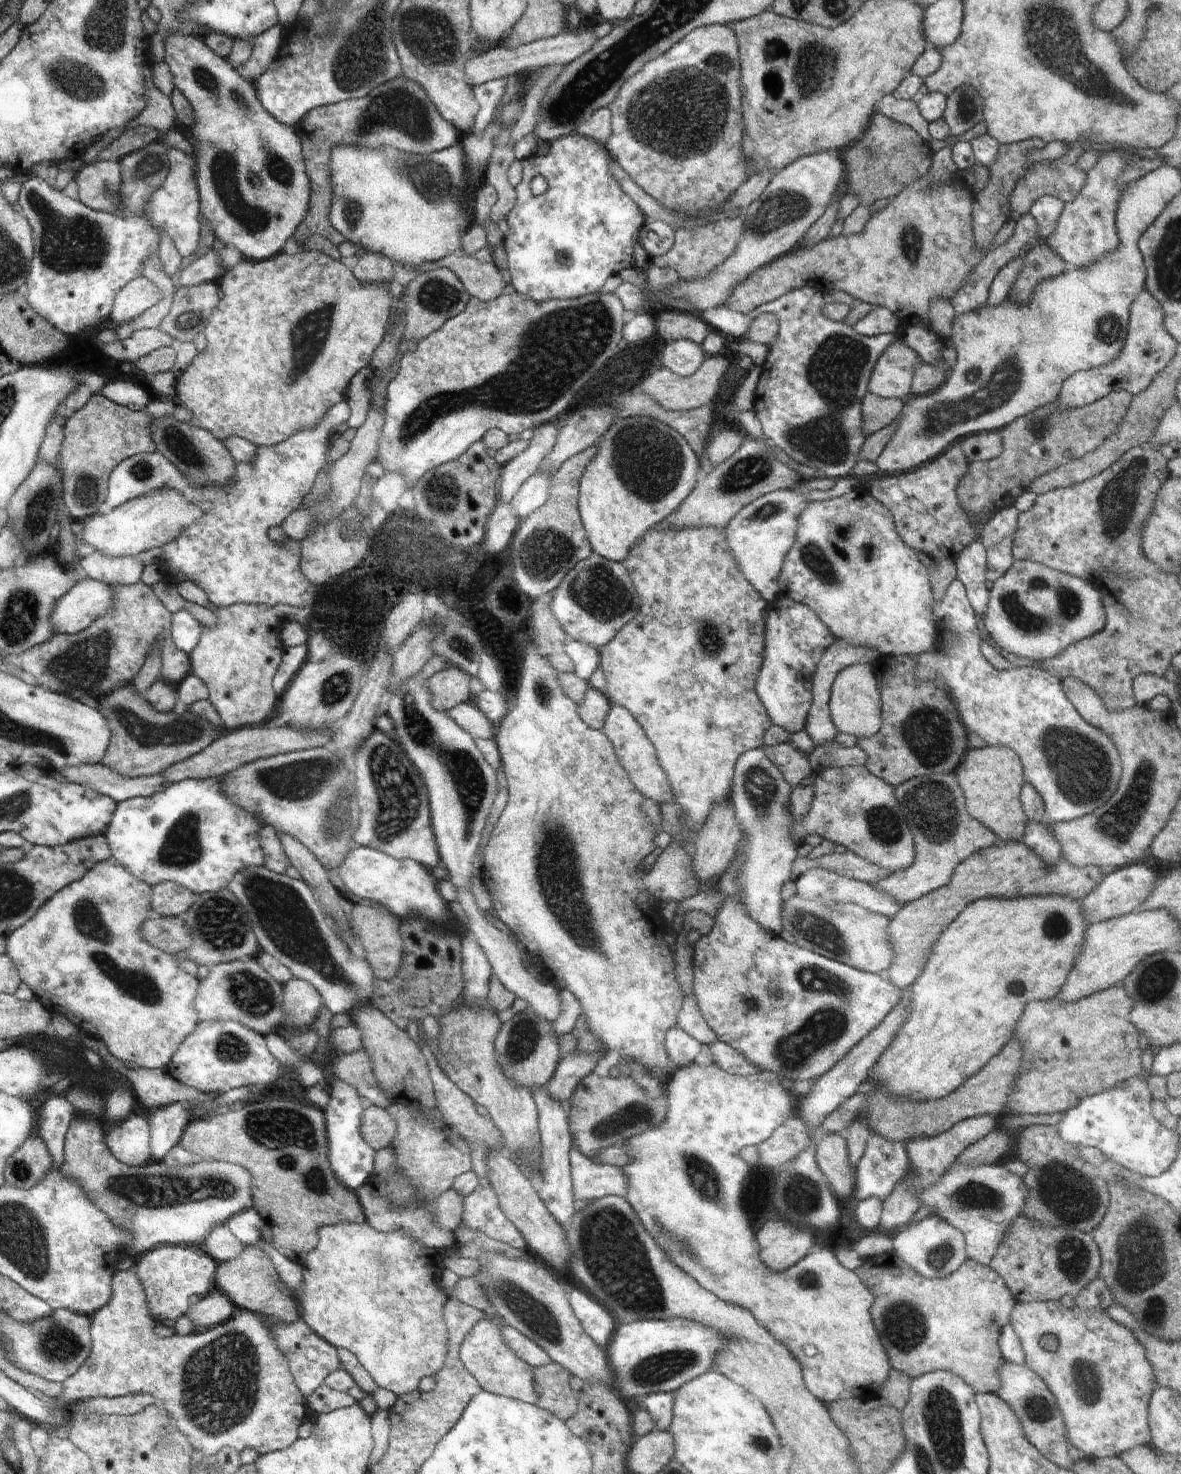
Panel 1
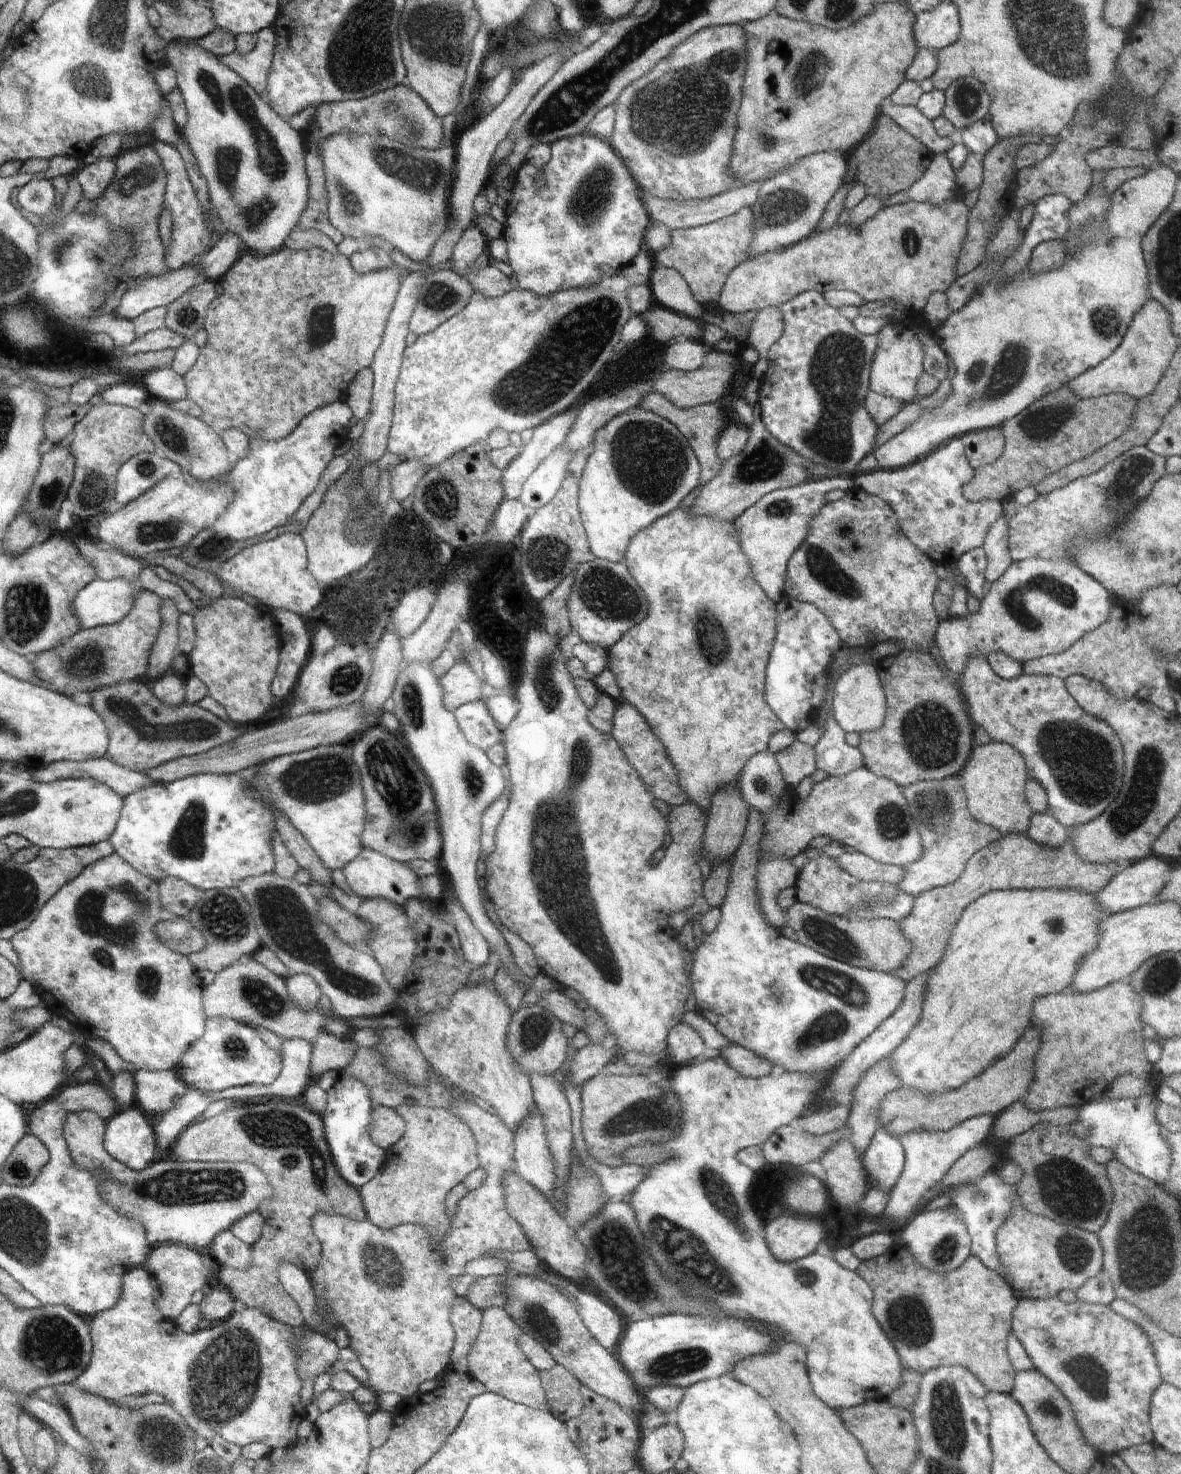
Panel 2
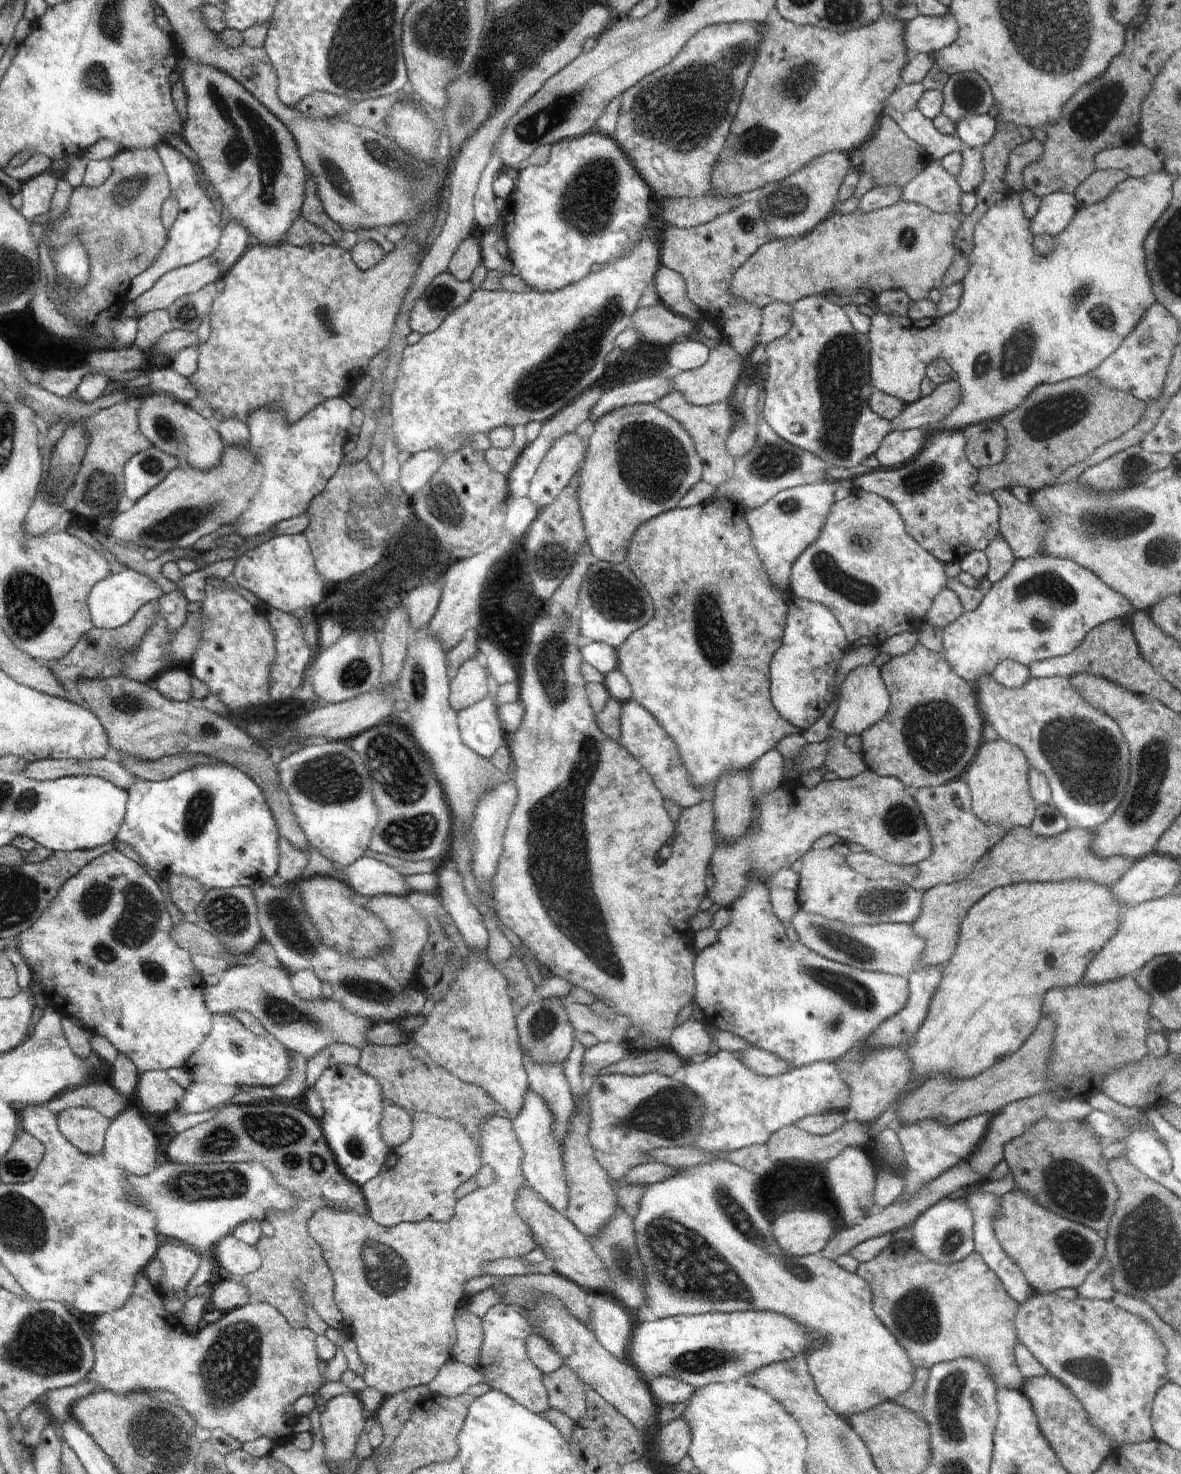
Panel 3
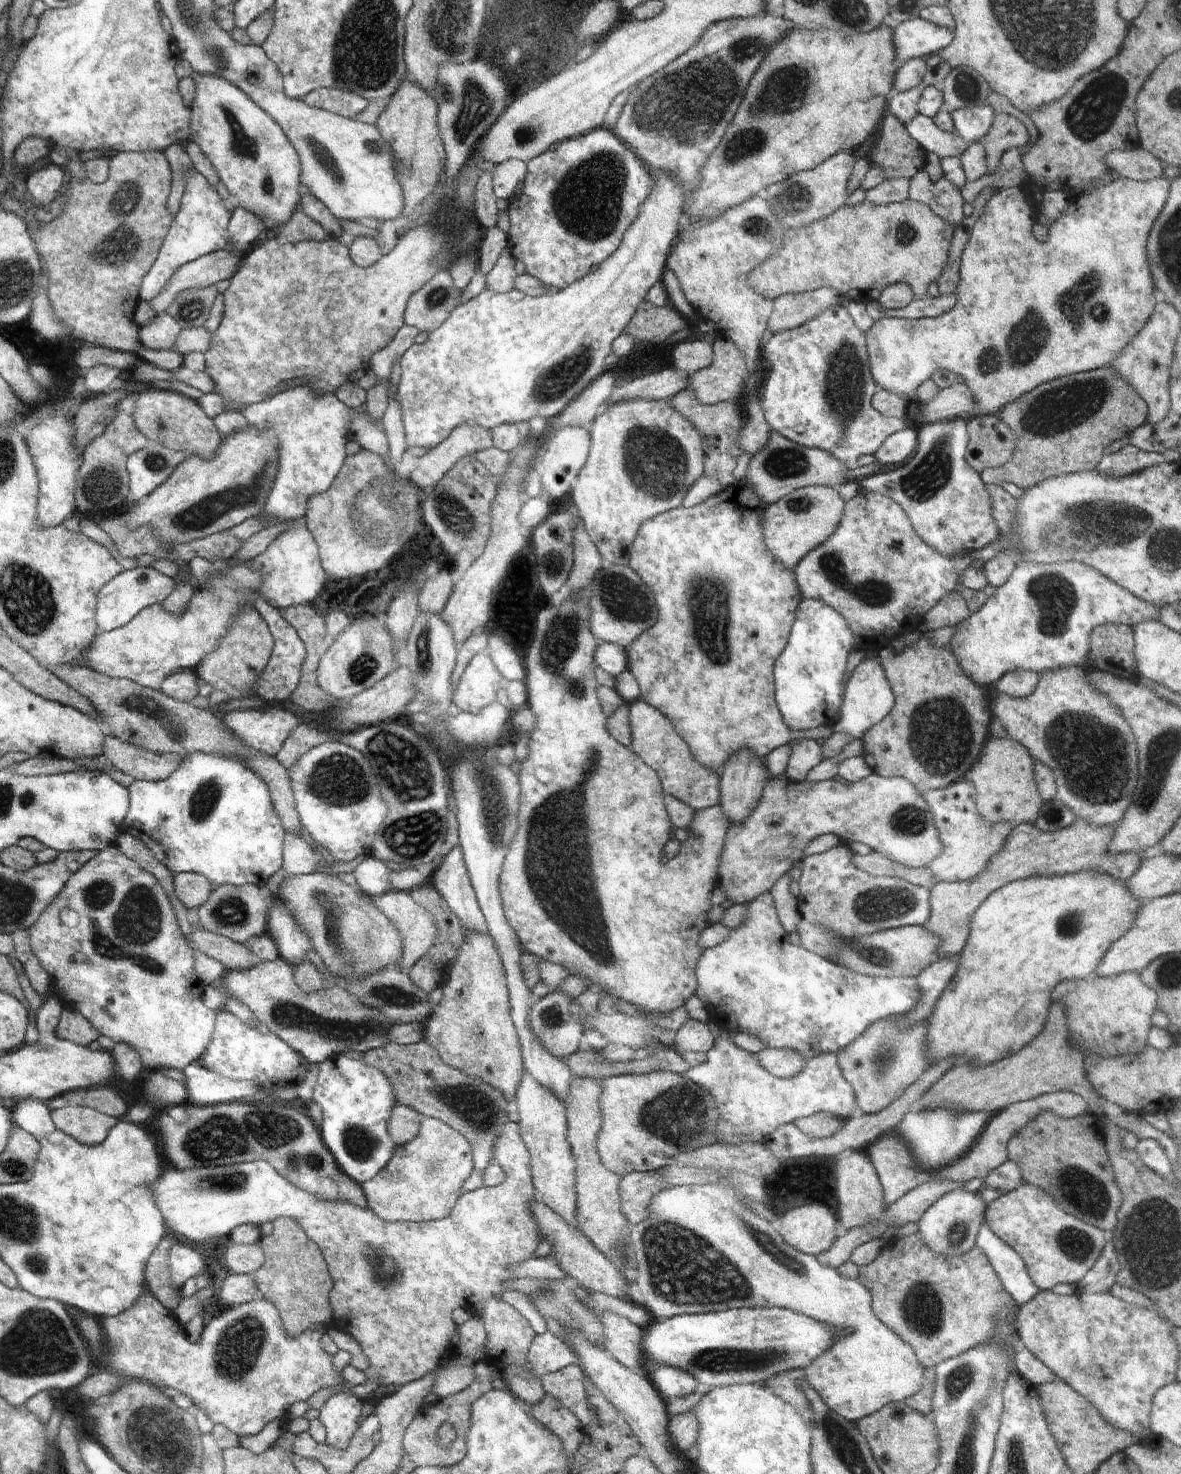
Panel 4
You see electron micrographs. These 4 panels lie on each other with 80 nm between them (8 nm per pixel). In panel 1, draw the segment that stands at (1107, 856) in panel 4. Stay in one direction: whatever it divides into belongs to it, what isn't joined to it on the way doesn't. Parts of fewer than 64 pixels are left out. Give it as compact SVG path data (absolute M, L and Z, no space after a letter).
M1002 841L975 852L955 868L952 880L946 886L906 903L891 918L888 934L895 958L882 975L900 990L910 987L923 973L939 936L970 903L986 897L1030 895L1060 895L1081 901L1100 884L1105 875L1105 870L1095 866L1080 868L1062 856L1053 867L1049 867L1022 841Z

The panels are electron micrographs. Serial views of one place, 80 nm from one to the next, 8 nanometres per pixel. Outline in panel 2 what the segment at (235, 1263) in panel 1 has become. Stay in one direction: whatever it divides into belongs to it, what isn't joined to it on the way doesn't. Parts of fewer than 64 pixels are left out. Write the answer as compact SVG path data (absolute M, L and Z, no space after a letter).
M275 1098L272 1102L261 1104L260 1106L242 1102L228 1107L222 1111L222 1114L218 1114L218 1116L206 1120L206 1122L188 1125L173 1142L170 1151L173 1151L180 1161L202 1161L206 1163L216 1161L252 1162L254 1166L260 1164L258 1168L262 1168L266 1172L266 1178L268 1178L273 1190L273 1197L264 1201L257 1211L264 1217L266 1223L277 1229L275 1237L267 1240L261 1236L251 1246L253 1261L248 1270L239 1271L230 1267L217 1266L218 1278L232 1292L233 1296L242 1300L246 1306L260 1307L272 1318L282 1321L288 1326L298 1329L304 1328L305 1320L296 1301L283 1290L283 1286L279 1281L279 1262L288 1261L302 1269L307 1275L317 1268L321 1257L321 1242L317 1239L311 1222L318 1213L342 1215L357 1221L367 1218L359 1189L348 1184L333 1163L331 1152L326 1142L321 1115L317 1115L313 1111L310 1112L310 1110L298 1106L298 1104L289 1099Z

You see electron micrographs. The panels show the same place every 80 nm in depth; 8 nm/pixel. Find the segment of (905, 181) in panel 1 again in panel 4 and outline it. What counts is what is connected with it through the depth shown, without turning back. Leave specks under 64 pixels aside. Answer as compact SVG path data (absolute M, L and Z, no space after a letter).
M886 113L878 126L880 139L868 158L885 170L886 179L908 177L923 170L927 150L894 115Z

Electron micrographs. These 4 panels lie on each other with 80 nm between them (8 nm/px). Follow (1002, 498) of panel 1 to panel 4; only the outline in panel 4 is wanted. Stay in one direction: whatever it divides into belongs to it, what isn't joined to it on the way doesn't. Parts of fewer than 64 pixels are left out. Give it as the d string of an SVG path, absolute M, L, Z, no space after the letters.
M1108 365L1049 380L1000 410L1001 419L1017 436L1017 448L1008 464L983 470L980 478L985 486L1007 482L1026 490L1045 478L1096 469L1107 446L1146 423L1148 411L1136 389Z

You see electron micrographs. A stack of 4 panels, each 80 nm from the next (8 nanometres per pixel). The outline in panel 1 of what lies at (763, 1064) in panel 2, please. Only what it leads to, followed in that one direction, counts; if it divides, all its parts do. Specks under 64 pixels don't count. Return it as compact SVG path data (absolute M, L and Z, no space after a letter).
M716 1041L709 1046L712 1051L712 1063L716 1063L733 1075L746 1077L748 1074L762 1071L762 1068L749 1061L737 1048L731 1047L724 1041Z

